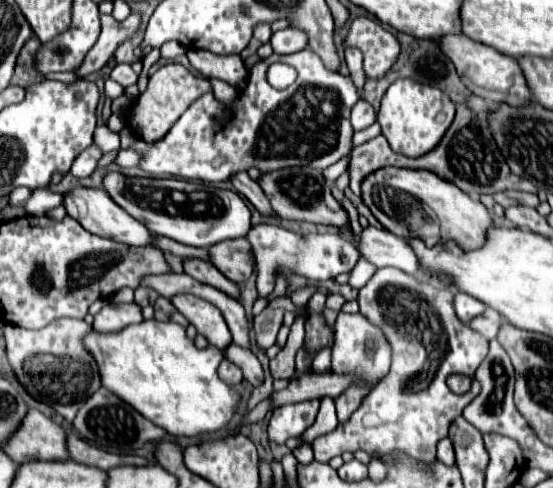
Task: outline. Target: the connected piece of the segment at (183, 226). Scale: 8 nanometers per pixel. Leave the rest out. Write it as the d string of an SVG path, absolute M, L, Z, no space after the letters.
M108 173L104 177L104 187L122 209L126 209L140 223L144 223L150 231L184 245L208 249L228 239L246 237L252 229L250 209L244 199L234 191L176 179L124 177L120 173Z

